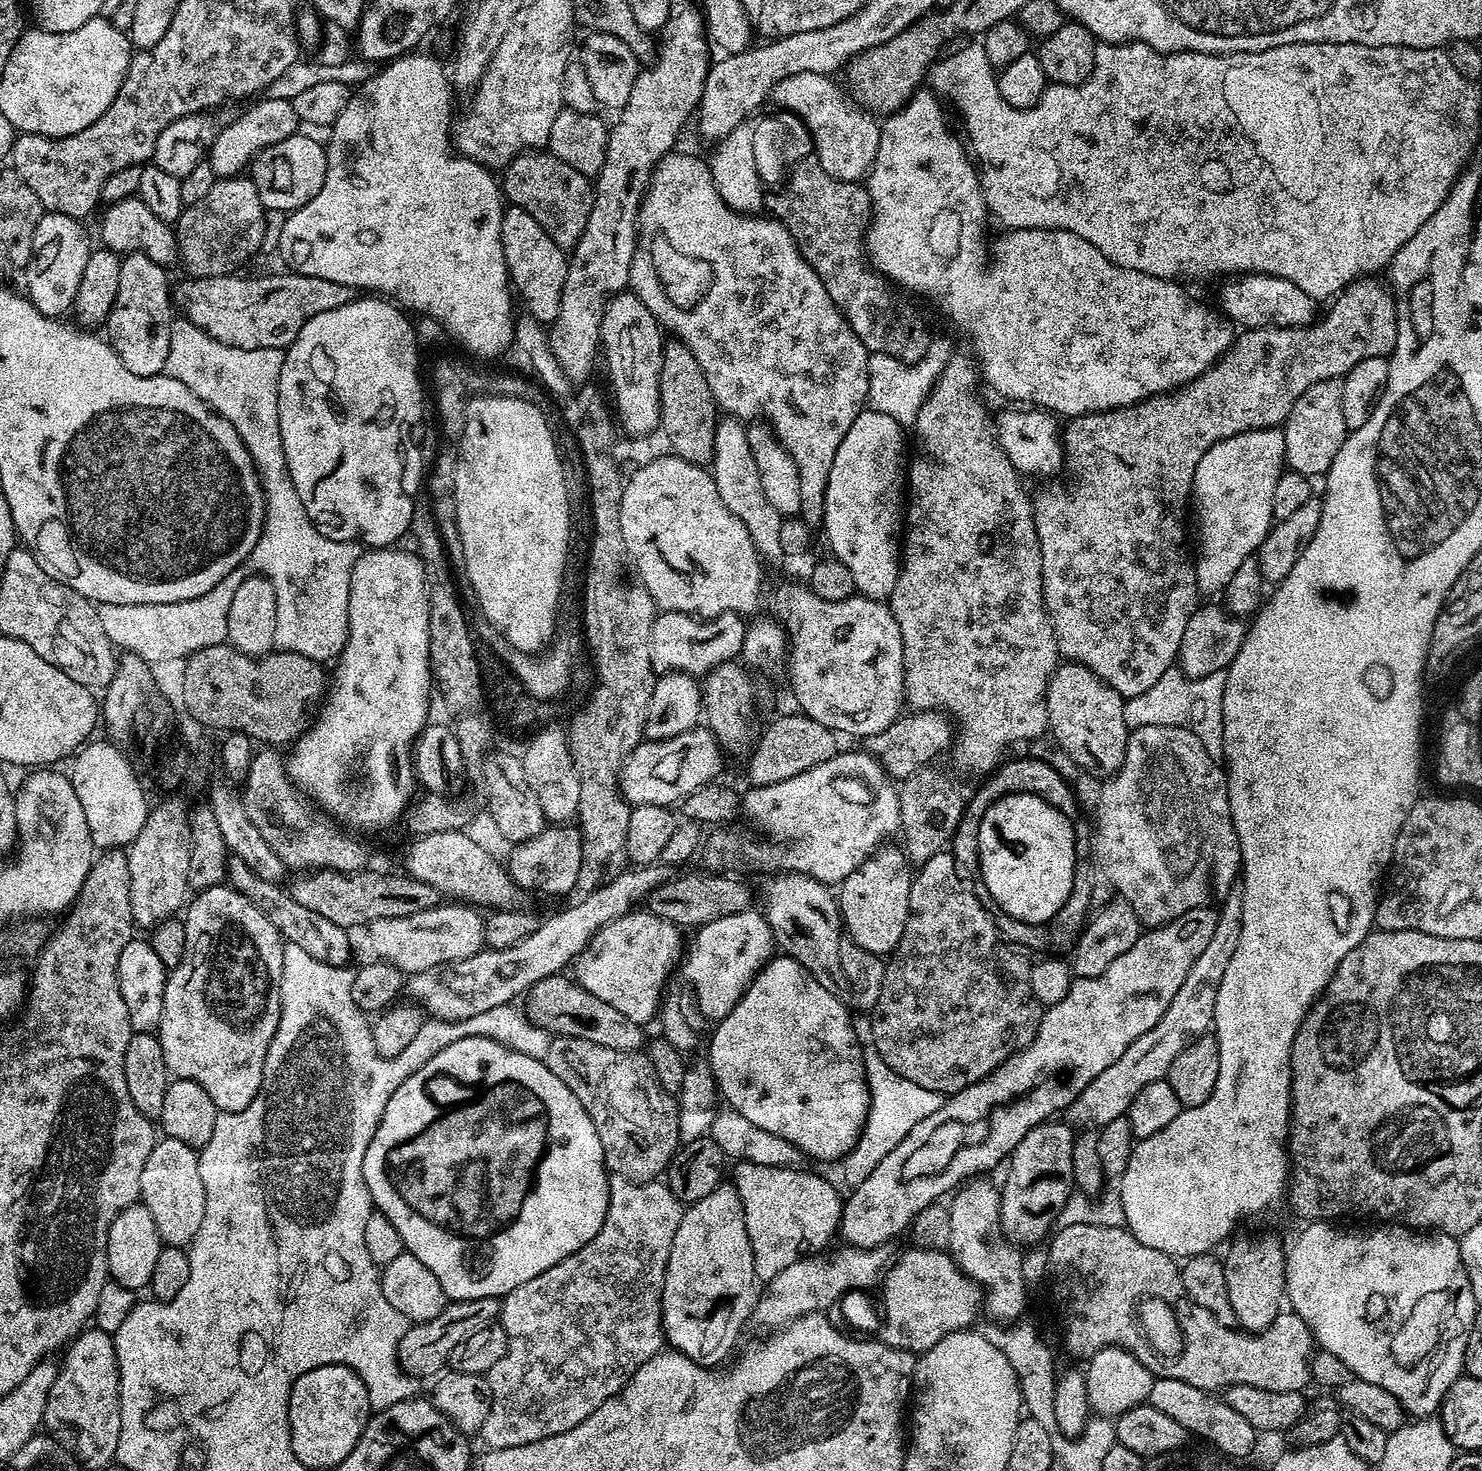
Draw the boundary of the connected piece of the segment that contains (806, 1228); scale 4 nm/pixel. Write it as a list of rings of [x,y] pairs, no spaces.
[[[739,1162],[733,1168],[730,1180],[742,1202],[757,1281],[770,1281],[786,1266],[819,1253],[839,1233],[844,1200],[826,1177],[803,1172],[800,1166],[779,1168]]]

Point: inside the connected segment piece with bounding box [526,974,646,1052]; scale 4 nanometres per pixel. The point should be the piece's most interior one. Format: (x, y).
(560, 1006)

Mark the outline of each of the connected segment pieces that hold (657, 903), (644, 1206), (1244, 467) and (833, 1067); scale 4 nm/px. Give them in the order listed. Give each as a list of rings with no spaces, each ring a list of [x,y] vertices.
[[[716,870],[703,871],[690,872],[686,876],[673,875],[667,883],[659,884],[648,896],[647,911],[658,918],[666,918],[666,922],[678,925],[681,930],[699,930],[710,922],[718,922],[718,918],[742,914],[753,907],[752,892],[742,881],[720,876],[724,874]]]
[[[612,1176],[608,1182],[608,1209],[606,1218],[602,1222],[602,1230],[582,1246],[570,1258],[562,1258],[558,1266],[550,1266],[550,1270],[542,1270],[538,1278],[530,1278],[530,1282],[522,1282],[514,1290],[510,1290],[508,1296],[503,1297],[498,1323],[506,1330],[508,1339],[508,1349],[498,1362],[486,1373],[490,1382],[490,1414],[486,1417],[486,1422],[480,1427],[479,1439],[485,1440],[488,1446],[507,1446],[510,1444],[525,1444],[526,1442],[538,1442],[542,1438],[550,1438],[554,1434],[562,1434],[570,1430],[570,1426],[578,1426],[582,1418],[590,1418],[606,1398],[614,1398],[630,1382],[630,1378],[654,1354],[658,1354],[666,1344],[664,1338],[664,1327],[662,1326],[662,1306],[660,1305],[660,1295],[662,1286],[666,1278],[666,1262],[670,1258],[670,1242],[674,1242],[674,1234],[678,1231],[678,1222],[682,1222],[682,1214],[685,1205],[680,1203],[679,1198],[668,1188],[667,1183],[659,1179],[649,1180],[647,1182],[637,1182],[627,1180],[621,1176]]]
[[[1279,427],[1255,428],[1220,440],[1194,470],[1190,508],[1196,511],[1194,567],[1201,593],[1223,593],[1242,562],[1253,559],[1273,526],[1274,486],[1285,471],[1284,433]]]
[[[773,955],[755,978],[749,980],[748,989],[734,1010],[712,1029],[706,1056],[723,1103],[731,1111],[754,1122],[758,1130],[786,1138],[805,1157],[836,1162],[843,1161],[858,1142],[868,1117],[864,1048],[840,999],[794,958]]]

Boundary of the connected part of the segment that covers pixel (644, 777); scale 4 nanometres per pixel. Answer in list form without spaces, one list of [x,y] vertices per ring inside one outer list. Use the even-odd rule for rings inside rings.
[[[697,726],[669,740],[641,742],[628,756],[620,772],[620,795],[629,805],[662,804],[676,806],[694,790],[713,783],[724,768],[725,753],[716,735],[707,726]]]

